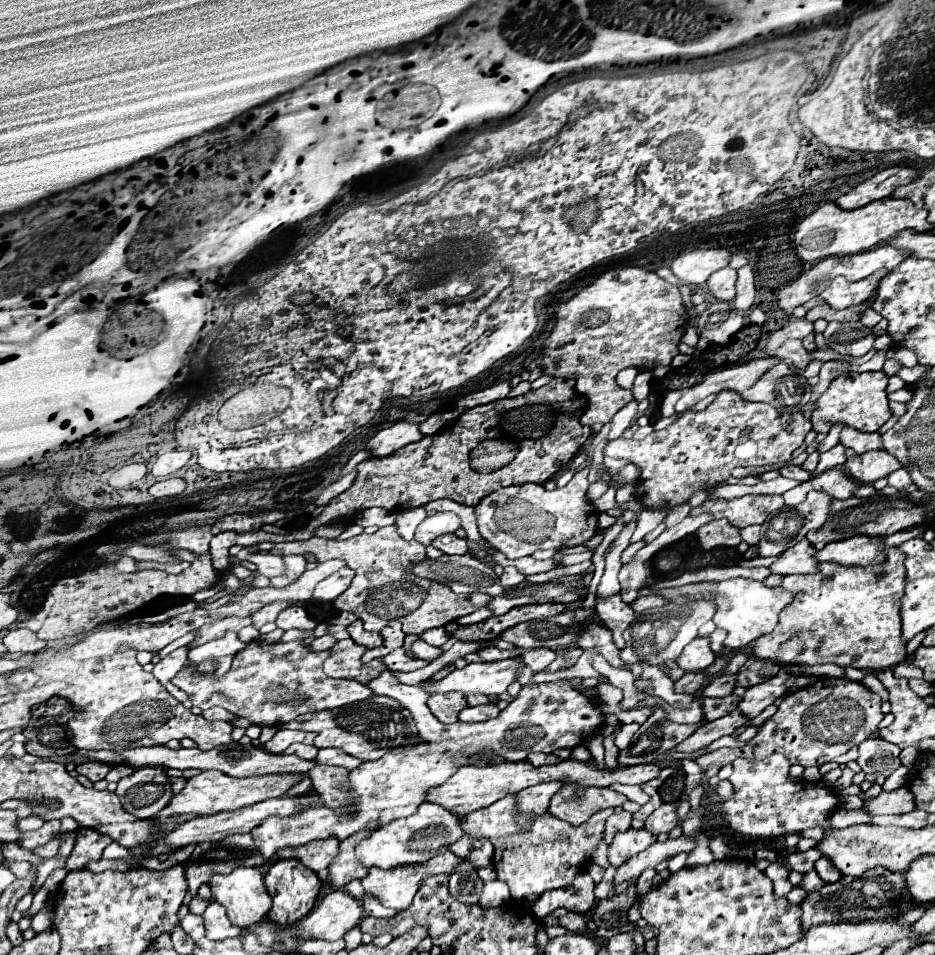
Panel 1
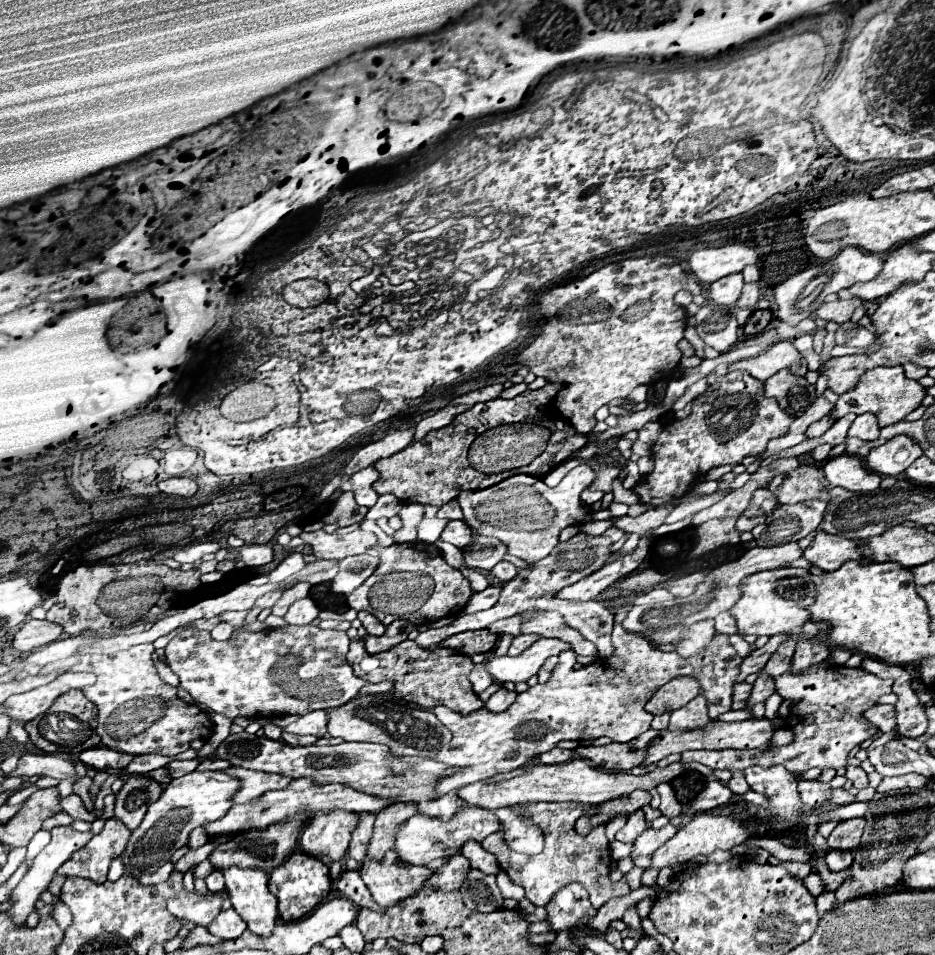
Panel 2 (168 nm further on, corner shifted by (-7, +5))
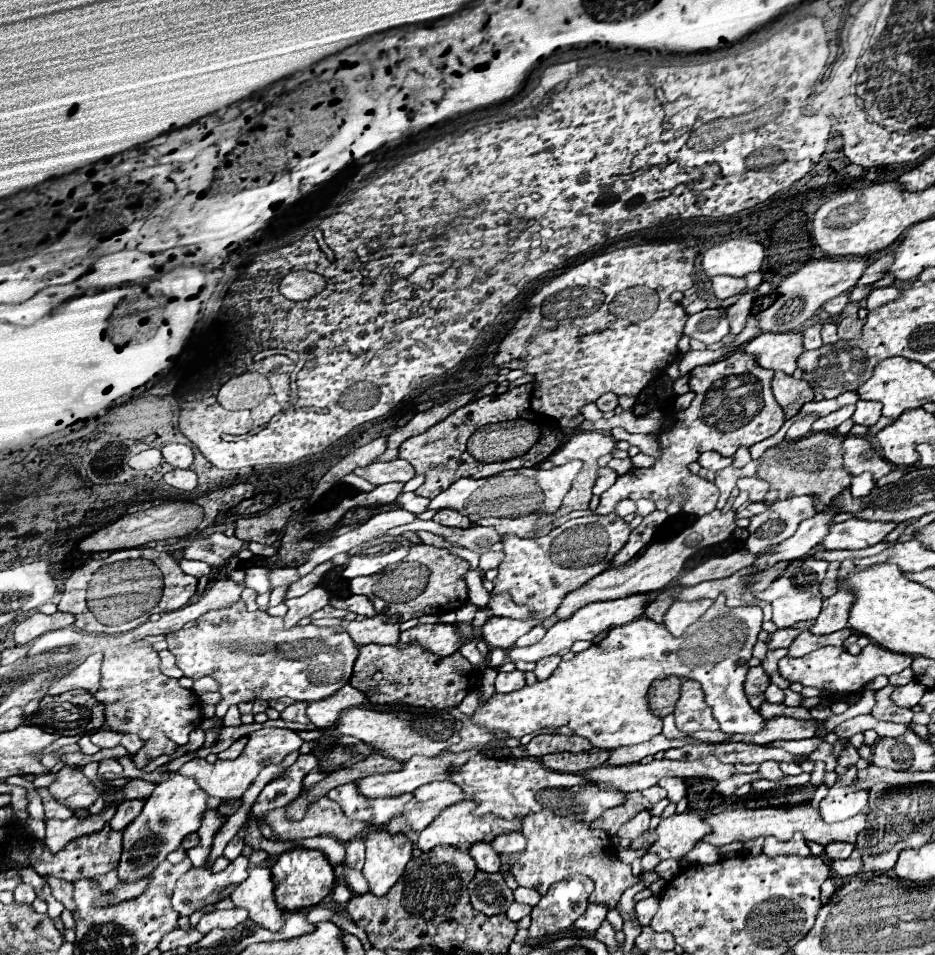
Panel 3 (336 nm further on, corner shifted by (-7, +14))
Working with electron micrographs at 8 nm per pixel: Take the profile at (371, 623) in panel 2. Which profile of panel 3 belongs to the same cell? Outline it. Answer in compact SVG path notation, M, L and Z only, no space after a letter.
M350 595L350 597L346 597L346 599L336 597L336 599L334 599L334 605L336 605L336 609L344 609L344 611L352 611L352 613L360 613L360 615L364 615L364 617L372 617L372 615L376 615L374 605L372 605L364 595Z

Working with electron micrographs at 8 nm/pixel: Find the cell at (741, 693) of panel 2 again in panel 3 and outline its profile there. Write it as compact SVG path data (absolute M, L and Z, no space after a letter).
M752 667L746 675L746 683L744 683L744 689L746 689L746 697L750 699L750 705L754 709L760 709L760 705L764 703L764 691L766 687L770 685L770 677L764 675L762 667Z

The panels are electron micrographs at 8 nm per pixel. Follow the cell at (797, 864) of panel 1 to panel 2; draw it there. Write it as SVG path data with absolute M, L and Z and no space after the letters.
M850 818L846 822L840 822L842 826L834 828L827 838L829 849L854 850L860 844L866 820L864 818Z

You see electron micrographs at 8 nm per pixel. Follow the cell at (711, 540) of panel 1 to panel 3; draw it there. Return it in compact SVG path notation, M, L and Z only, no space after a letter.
M714 509L710 515L698 517L690 527L684 527L672 539L652 543L644 551L644 555L636 557L634 561L628 561L628 563L624 563L620 567L606 569L604 573L592 577L586 585L582 585L580 589L576 589L576 591L568 593L568 597L564 597L564 601L556 609L558 621L564 621L564 619L572 617L580 607L584 607L588 603L594 603L594 601L612 601L612 599L628 597L628 595L634 595L634 593L660 591L660 589L668 587L668 583L680 575L686 559L690 559L694 553L698 553L704 547L710 547L710 545L726 541L732 535L732 531L736 529L736 525L734 525L734 513L736 513L734 509L730 509L730 511Z

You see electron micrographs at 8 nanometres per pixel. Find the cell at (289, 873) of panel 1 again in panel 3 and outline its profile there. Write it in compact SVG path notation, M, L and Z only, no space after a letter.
M296 847L282 853L272 867L272 879L274 879L276 905L284 911L300 911L306 907L314 907L334 889L332 865L326 859L326 855L316 849Z

